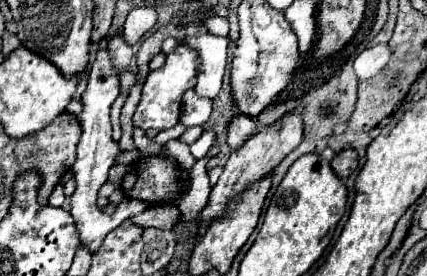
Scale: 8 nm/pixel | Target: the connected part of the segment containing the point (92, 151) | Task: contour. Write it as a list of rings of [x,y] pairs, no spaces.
[[[103,41],[103,45],[99,43],[99,51],[97,51],[97,59],[91,65],[91,73],[89,73],[89,83],[85,93],[81,95],[81,103],[83,103],[83,111],[77,115],[81,127],[83,127],[83,135],[79,141],[79,157],[73,165],[73,175],[75,175],[75,183],[77,189],[71,195],[71,215],[75,219],[75,227],[81,235],[81,243],[89,249],[89,253],[97,253],[103,239],[127,218],[137,215],[144,211],[149,204],[136,199],[125,198],[123,202],[116,207],[114,218],[111,215],[105,215],[99,207],[97,207],[97,193],[103,185],[103,181],[107,181],[107,173],[109,167],[115,163],[115,159],[119,157],[119,145],[111,139],[111,120],[110,111],[113,101],[120,94],[120,80],[117,71],[111,67],[111,57],[107,51],[107,41]]]

